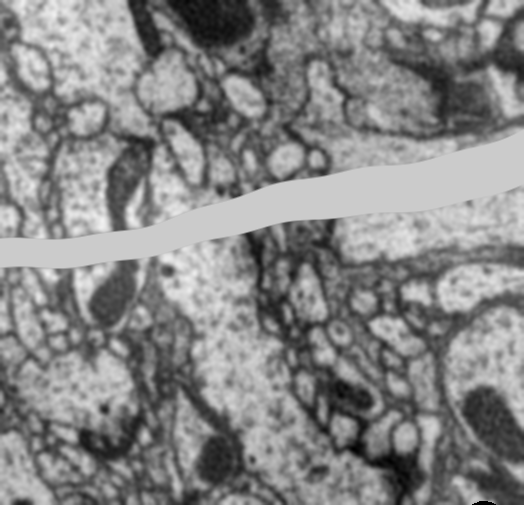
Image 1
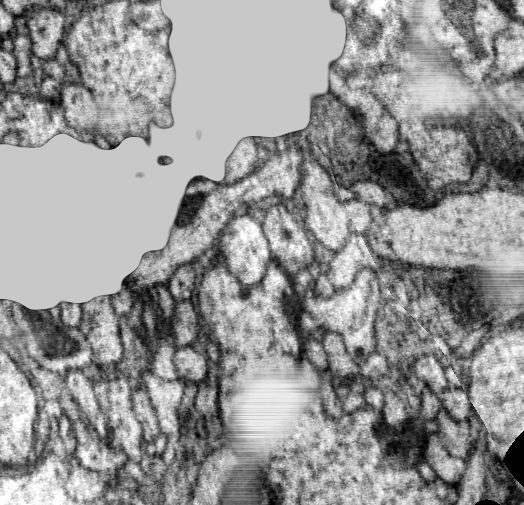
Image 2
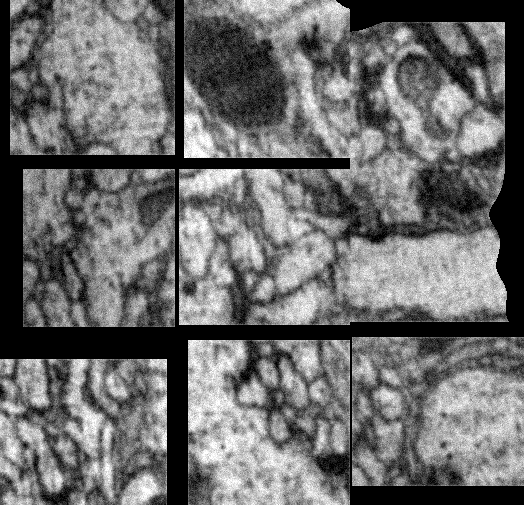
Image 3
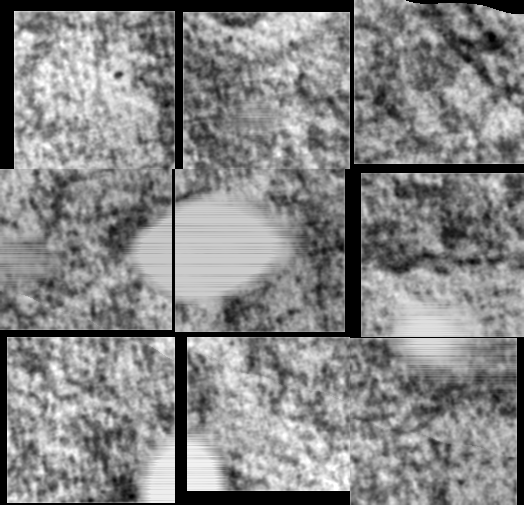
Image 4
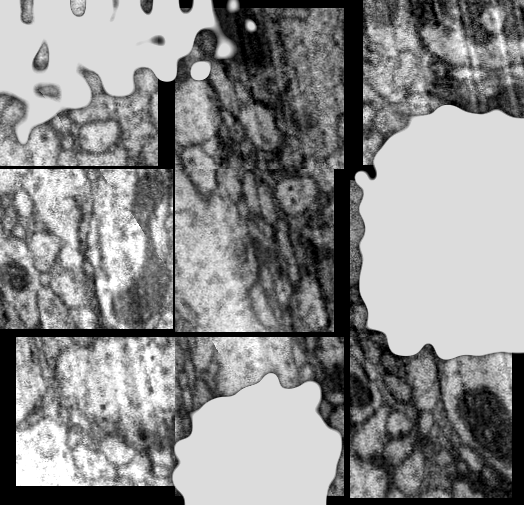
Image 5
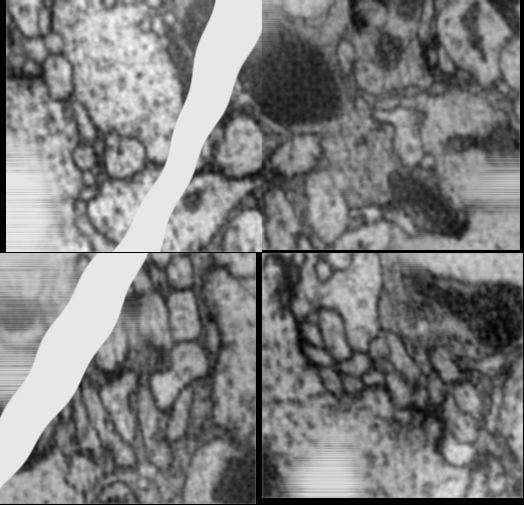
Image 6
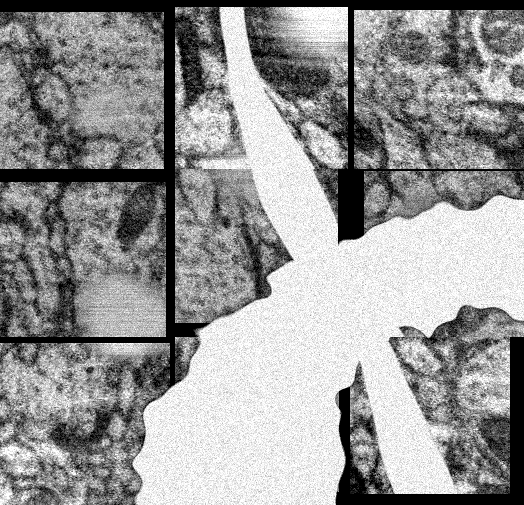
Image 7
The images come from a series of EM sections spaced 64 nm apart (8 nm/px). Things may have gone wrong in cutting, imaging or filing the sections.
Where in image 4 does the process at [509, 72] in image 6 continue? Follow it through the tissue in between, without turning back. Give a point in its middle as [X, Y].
[505, 122]

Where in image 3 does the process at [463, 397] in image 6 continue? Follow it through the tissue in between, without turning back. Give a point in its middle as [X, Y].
[389, 401]

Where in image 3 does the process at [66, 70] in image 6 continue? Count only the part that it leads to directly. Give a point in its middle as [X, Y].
[48, 128]

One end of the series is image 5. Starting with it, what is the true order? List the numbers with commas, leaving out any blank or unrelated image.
5, 1, 7, 4, 3, 2, 6

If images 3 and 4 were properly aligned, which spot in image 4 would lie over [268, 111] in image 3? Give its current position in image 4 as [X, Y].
[259, 153]

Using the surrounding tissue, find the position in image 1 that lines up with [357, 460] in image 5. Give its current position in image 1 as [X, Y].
[365, 475]

